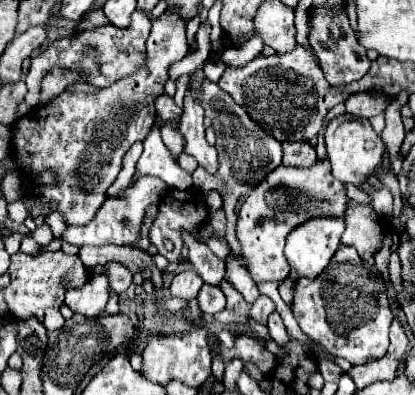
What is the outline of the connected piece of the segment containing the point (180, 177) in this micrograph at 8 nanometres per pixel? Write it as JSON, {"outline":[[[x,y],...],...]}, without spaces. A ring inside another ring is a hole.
{"outline":[[[158,121],[158,125],[154,125],[154,129],[150,129],[150,133],[144,141],[144,153],[138,159],[138,167],[136,167],[132,181],[140,179],[144,175],[156,175],[170,189],[190,189],[192,177],[176,165],[168,147],[162,141],[160,129],[162,129],[162,121]]]}

